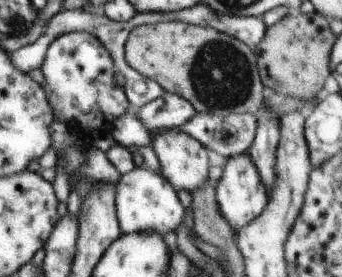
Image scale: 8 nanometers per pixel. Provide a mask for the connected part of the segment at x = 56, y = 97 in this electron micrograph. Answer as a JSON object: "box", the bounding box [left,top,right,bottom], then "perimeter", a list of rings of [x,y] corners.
{"box":[40,32,130,139],"perimeter":[[[69,32],[56,37],[56,40],[53,40],[52,44],[48,46],[44,62],[40,66],[44,76],[41,86],[46,93],[52,112],[54,112],[54,121],[66,124],[66,128],[69,128],[71,133],[84,139],[94,136],[94,132],[97,132],[100,136],[111,133],[114,120],[130,108],[124,89],[116,84],[114,67],[110,53],[92,34],[88,34],[88,32]]]}

